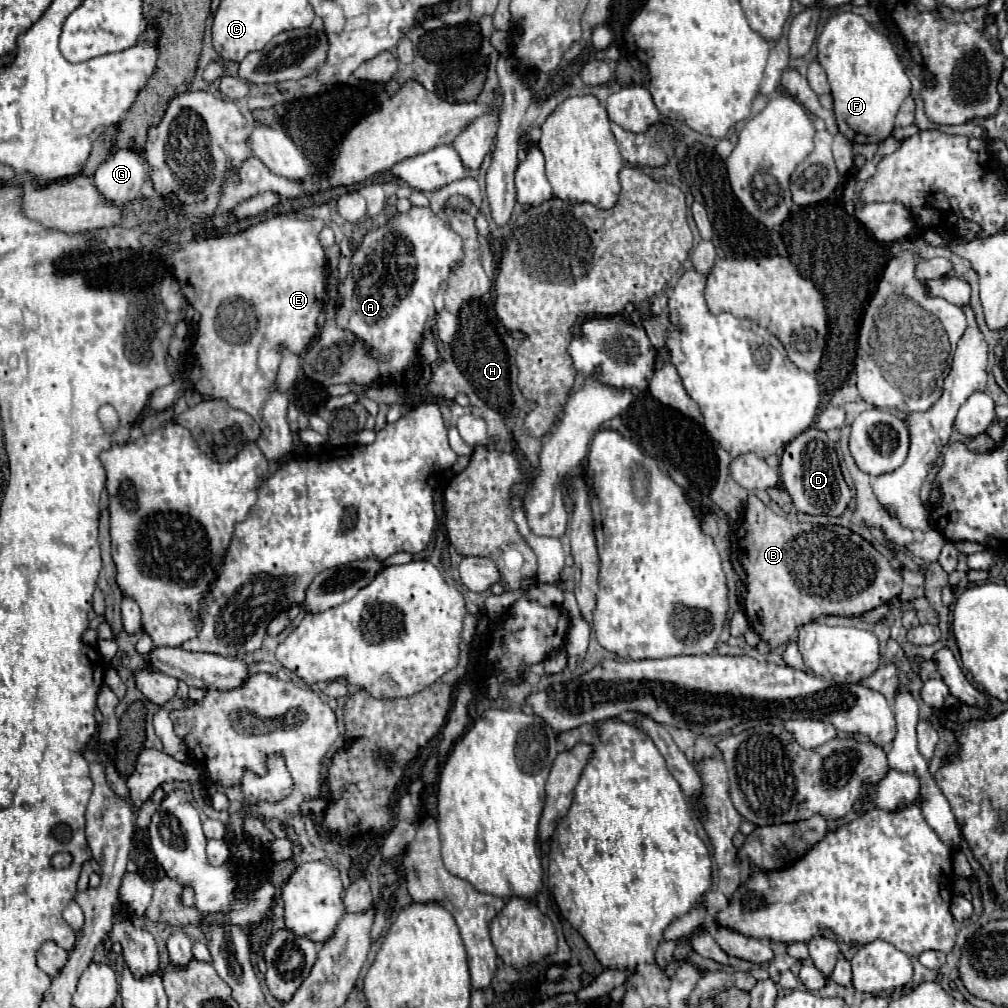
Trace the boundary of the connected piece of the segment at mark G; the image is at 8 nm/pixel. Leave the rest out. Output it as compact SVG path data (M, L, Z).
M115 149L95 171L93 183L109 201L123 205L139 195L147 177L143 153L135 149Z

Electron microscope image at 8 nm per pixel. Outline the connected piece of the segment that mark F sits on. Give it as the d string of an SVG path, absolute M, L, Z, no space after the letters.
M837 11L817 41L817 59L827 71L839 131L851 143L881 143L893 131L895 115L911 91L909 77L887 37L851 11Z

